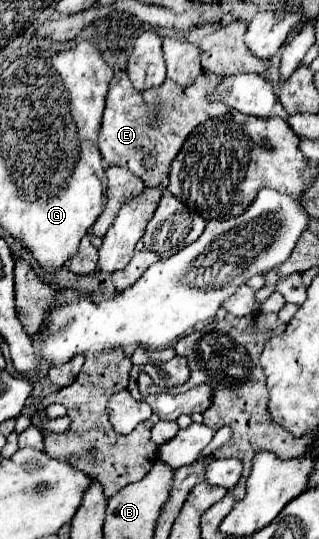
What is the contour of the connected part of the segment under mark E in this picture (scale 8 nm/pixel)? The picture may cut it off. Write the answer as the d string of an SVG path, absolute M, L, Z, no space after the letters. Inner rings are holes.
M201 73L189 87L181 87L175 81L167 79L163 85L147 91L133 89L127 75L121 75L119 81L111 83L107 91L107 105L99 135L99 151L105 165L125 165L131 173L141 177L147 187L157 187L163 179L169 177L171 161L181 151L185 139L191 131L208 119L229 113L231 109L221 103L209 103L207 93L215 89L215 85L223 77L213 73ZM153 157L155 169L147 171L143 167L143 159Z

